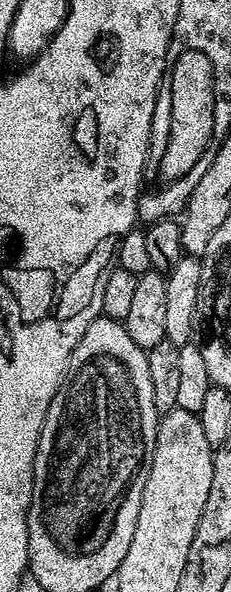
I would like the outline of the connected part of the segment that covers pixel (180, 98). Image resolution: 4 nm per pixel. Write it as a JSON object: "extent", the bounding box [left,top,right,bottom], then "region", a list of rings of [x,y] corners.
{"extent":[159,48,215,182],"region":[[[189,48],[180,51],[180,53],[180,56],[176,60],[174,57],[173,63],[169,68],[169,84],[171,80],[171,113],[167,116],[167,145],[164,146],[163,153],[159,156],[159,172],[164,176],[162,179],[167,182],[179,180],[185,174],[194,172],[197,162],[208,155],[209,149],[215,140],[215,135],[213,134],[213,118],[215,117],[215,75],[213,74],[213,66],[209,62],[206,52],[198,52],[196,48]]]}

